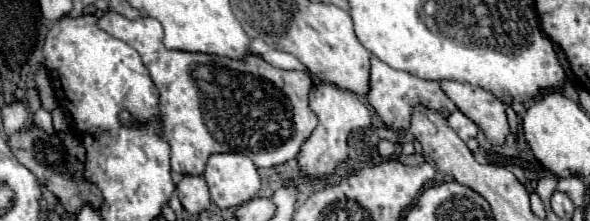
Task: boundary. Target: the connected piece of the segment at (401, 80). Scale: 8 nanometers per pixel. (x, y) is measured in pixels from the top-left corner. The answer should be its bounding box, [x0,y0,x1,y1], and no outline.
[366,57,456,131]

